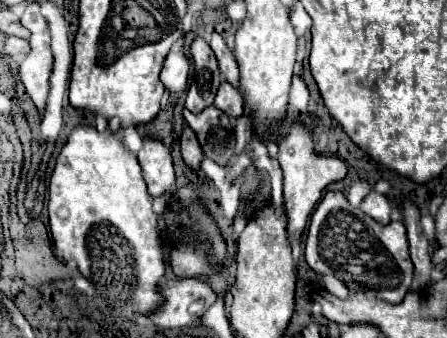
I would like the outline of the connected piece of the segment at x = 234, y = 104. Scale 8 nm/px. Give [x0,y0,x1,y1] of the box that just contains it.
[215,82,245,118]

